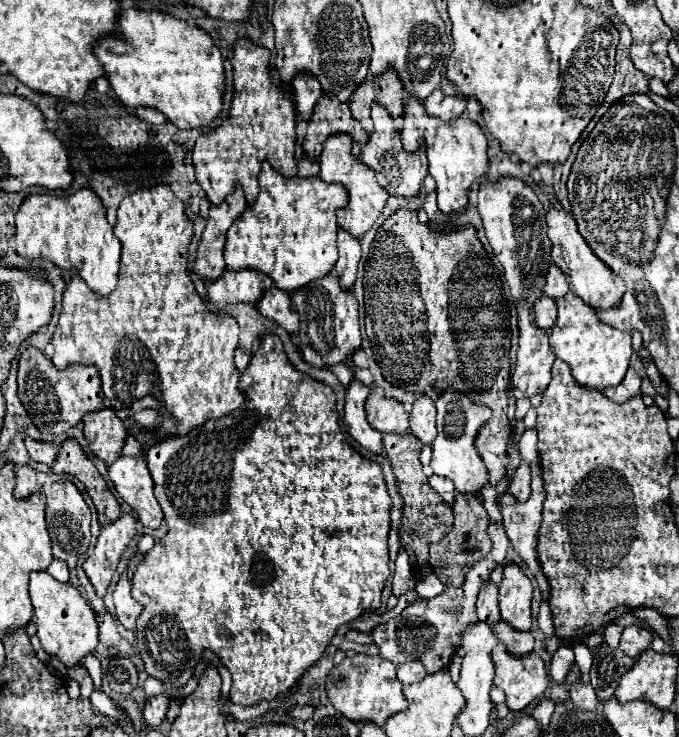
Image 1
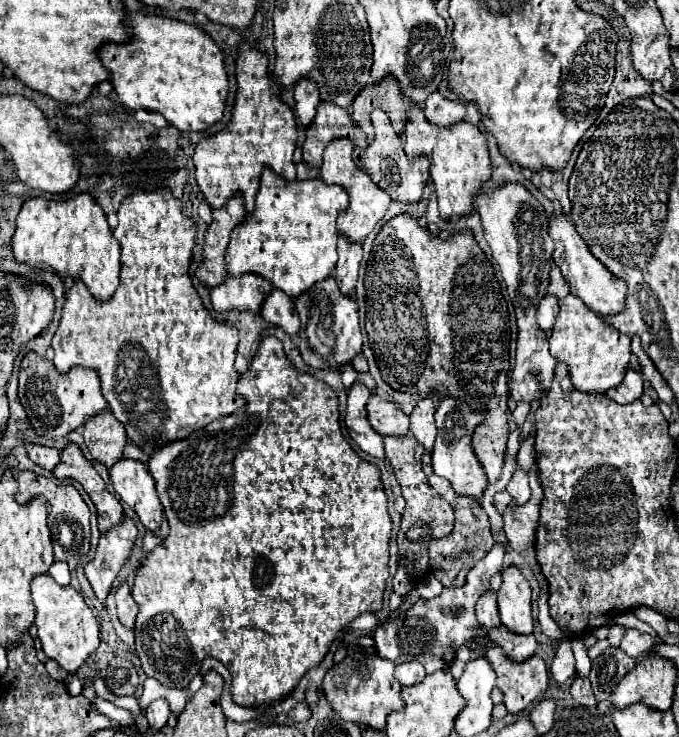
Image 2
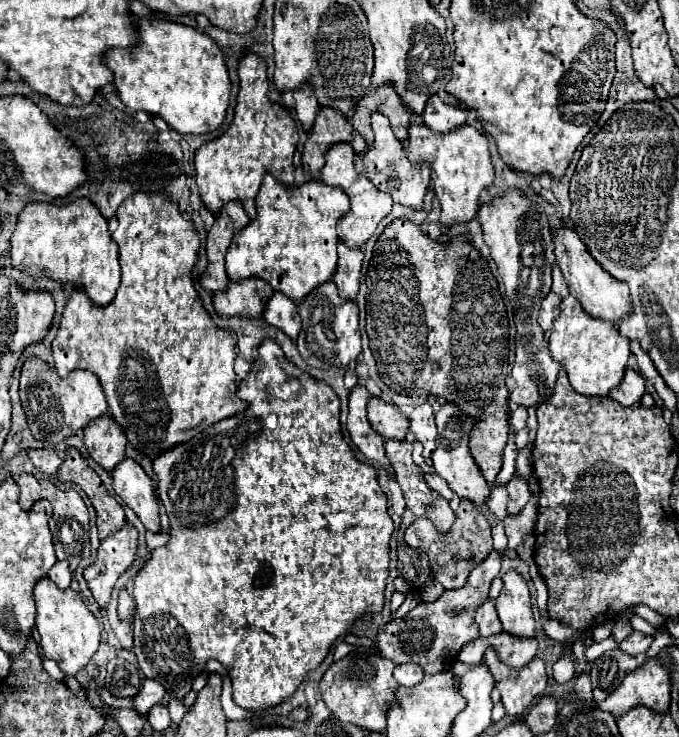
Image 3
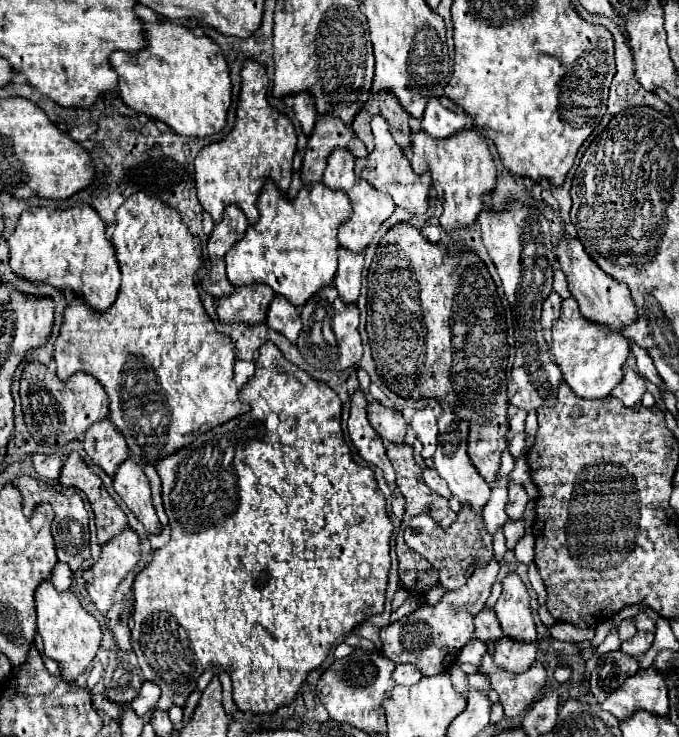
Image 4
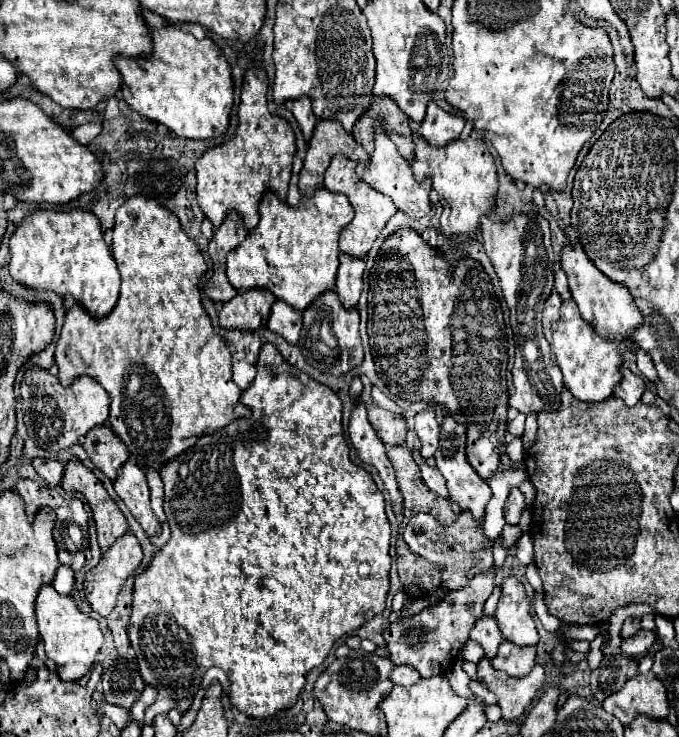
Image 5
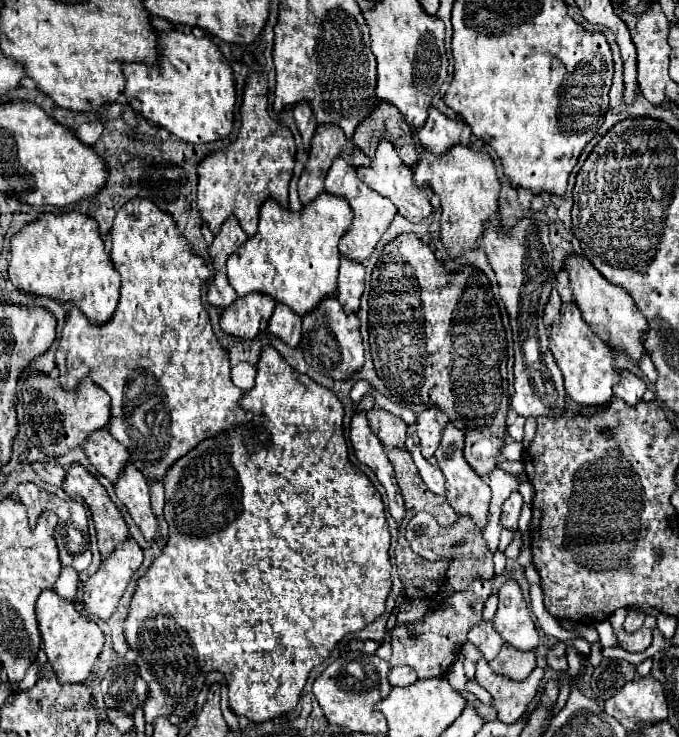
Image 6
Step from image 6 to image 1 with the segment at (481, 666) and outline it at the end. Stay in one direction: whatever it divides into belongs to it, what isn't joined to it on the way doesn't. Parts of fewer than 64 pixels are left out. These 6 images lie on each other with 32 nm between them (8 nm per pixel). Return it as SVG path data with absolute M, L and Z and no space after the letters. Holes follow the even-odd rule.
M496 644L491 657L495 667L494 684L506 694L506 706L512 712L524 710L548 688L544 660L534 652L524 658L514 658L504 650L502 644Z

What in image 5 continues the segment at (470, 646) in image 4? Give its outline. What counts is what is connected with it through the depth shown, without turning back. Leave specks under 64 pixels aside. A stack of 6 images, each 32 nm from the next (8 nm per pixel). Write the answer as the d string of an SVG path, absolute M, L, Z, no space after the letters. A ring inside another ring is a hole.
M469 640L461 650L461 658L463 661L473 662L478 664L479 660L483 658L482 647L472 640Z

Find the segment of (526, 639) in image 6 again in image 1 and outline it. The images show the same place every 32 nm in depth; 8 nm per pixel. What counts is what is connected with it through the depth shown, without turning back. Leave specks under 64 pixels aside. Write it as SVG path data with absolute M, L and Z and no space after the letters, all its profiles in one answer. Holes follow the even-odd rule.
M516 564L504 566L504 578L498 586L498 602L502 620L514 630L528 632L532 628L530 616L530 600L532 600L532 584L528 576Z

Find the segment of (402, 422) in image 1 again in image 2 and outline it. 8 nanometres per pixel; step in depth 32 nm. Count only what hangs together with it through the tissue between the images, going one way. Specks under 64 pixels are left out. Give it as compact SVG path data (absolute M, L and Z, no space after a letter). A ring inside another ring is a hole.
M372 394L366 410L368 422L380 436L404 436L408 432L408 416L400 410L398 404L386 402L380 396Z

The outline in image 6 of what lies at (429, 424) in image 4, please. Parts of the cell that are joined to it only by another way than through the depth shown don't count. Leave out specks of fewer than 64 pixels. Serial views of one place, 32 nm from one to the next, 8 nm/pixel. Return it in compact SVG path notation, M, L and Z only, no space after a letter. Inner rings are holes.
M428 408L424 412L418 414L418 422L416 422L416 434L420 438L420 446L422 446L422 456L430 458L442 438L442 430L440 424L436 420L436 410Z

